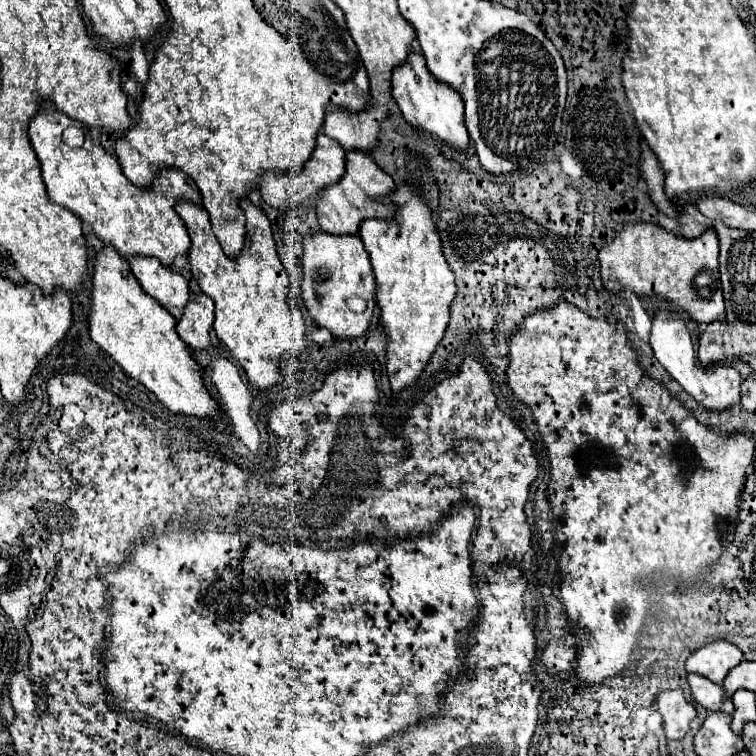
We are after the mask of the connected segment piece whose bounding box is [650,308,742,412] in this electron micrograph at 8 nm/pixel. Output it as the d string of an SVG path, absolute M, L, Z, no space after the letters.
M656 308L652 316L652 328L650 328L650 346L654 350L656 360L670 372L670 376L700 402L708 410L722 412L734 404L740 402L740 374L732 366L716 364L716 366L706 366L702 368L698 358L694 356L694 346L692 346L692 336L690 330L686 328L684 318L670 310L670 308Z

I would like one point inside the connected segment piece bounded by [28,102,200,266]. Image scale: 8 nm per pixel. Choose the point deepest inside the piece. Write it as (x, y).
(86, 180)

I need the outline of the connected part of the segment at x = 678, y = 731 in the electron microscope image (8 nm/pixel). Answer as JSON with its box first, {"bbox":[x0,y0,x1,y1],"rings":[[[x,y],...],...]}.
{"bbox":[658,688,696,740],"rings":[[[682,688],[658,694],[658,712],[664,718],[668,740],[682,740],[690,730],[690,722],[696,718],[696,708],[684,698]]]}

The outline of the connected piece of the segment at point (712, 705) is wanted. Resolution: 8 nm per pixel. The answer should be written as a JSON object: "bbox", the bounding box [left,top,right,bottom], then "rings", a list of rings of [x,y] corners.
{"bbox":[688,674,734,712],"rings":[[[688,674],[688,684],[692,688],[692,696],[698,704],[702,704],[710,712],[734,712],[732,698],[726,696],[724,688],[720,684],[714,684],[708,678],[702,678],[700,674]]]}

